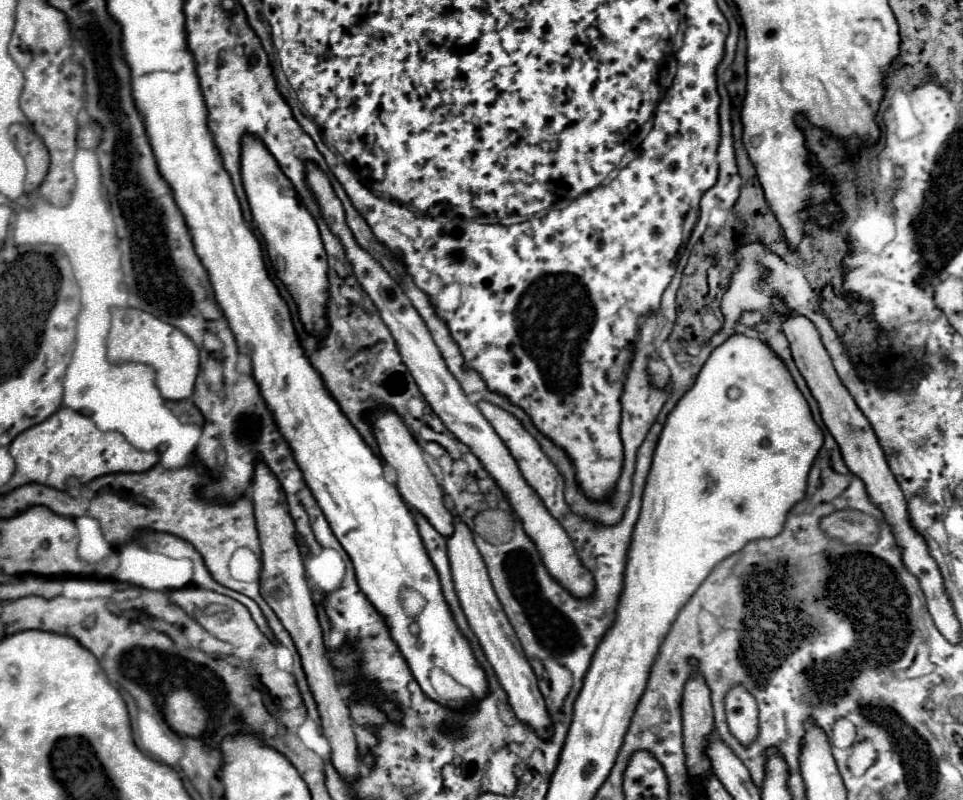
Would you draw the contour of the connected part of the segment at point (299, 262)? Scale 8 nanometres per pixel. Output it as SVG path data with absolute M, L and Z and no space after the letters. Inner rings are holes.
M245 135L241 141L241 177L243 187L251 205L251 213L259 233L267 243L269 259L277 271L277 277L287 285L289 293L297 301L299 319L307 331L313 335L327 333L325 321L325 303L327 303L327 255L323 249L323 241L317 229L315 219L305 209L299 197L289 197L281 193L283 185L291 185L291 181L281 173L275 157L267 151L263 141L255 135ZM269 175L277 175L277 181L271 181Z

